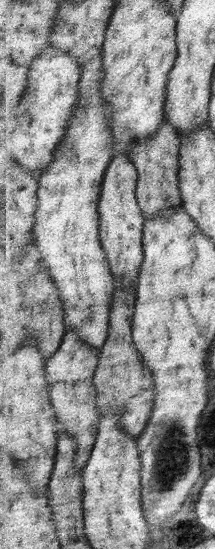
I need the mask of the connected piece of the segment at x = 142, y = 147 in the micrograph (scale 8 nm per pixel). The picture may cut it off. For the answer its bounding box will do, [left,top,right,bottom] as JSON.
[130,119,183,219]

